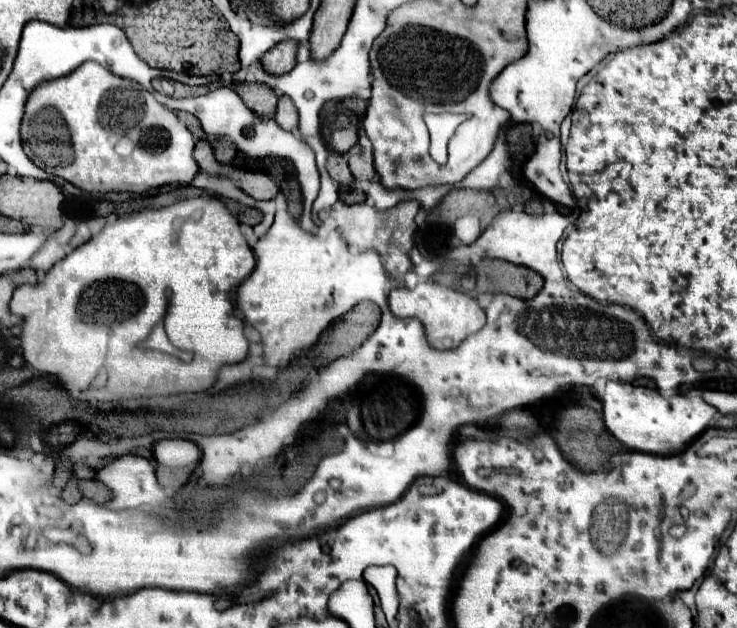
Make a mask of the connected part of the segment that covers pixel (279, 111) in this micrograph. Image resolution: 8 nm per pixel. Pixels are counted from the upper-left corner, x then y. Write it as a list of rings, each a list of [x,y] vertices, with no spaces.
[[[288,97],[278,99],[274,121],[280,123],[280,127],[286,129],[286,131],[292,131],[292,133],[296,131],[296,127],[298,127],[298,111],[294,109],[294,103]]]

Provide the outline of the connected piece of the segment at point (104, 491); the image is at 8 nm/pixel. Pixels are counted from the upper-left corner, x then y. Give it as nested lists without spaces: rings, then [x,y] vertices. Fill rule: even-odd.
[[[90,479],[90,481],[78,481],[78,489],[84,497],[96,501],[96,503],[106,503],[110,499],[110,491],[108,487],[104,487],[104,483]]]

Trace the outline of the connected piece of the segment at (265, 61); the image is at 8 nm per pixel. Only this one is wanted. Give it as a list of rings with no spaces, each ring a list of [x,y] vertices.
[[[294,41],[278,43],[274,45],[274,49],[262,55],[260,65],[266,73],[272,73],[272,75],[288,73],[296,65],[296,51],[298,51],[298,45],[294,45]]]

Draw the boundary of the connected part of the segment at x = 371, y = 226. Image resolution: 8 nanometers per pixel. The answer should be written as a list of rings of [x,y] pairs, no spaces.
[[[402,201],[398,203],[396,207],[380,213],[380,211],[374,211],[374,207],[368,207],[366,203],[362,205],[336,205],[334,207],[334,215],[340,223],[340,229],[344,231],[344,239],[348,241],[350,247],[354,247],[356,251],[368,251],[368,249],[374,249],[380,253],[382,261],[384,261],[384,267],[388,271],[388,275],[392,279],[396,279],[400,285],[402,285],[402,275],[412,267],[412,261],[410,261],[410,249],[412,249],[412,235],[416,231],[416,223],[414,223],[414,217],[418,213],[420,205],[418,201]]]

